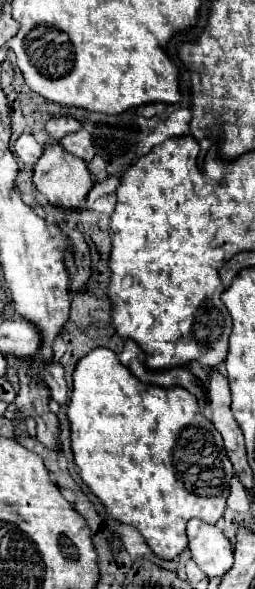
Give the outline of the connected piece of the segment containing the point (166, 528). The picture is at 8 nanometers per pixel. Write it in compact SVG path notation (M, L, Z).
M95 347L77 361L73 393L67 409L71 423L71 447L83 483L103 503L107 513L139 529L147 545L161 559L173 559L187 547L185 525L191 517L217 523L227 505L233 467L213 423L199 413L197 399L183 387L157 387L141 383L107 347Z

